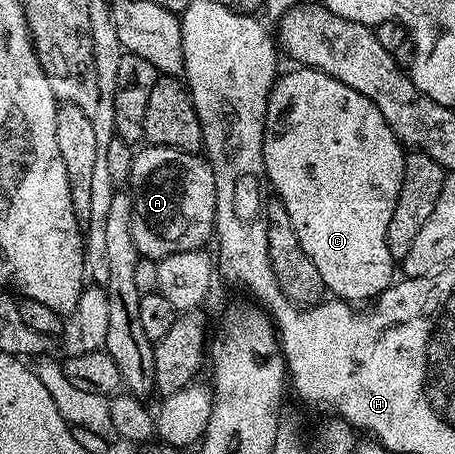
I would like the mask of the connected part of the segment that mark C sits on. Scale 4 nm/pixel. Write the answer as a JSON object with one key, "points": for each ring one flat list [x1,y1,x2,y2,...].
{"points":[[292,69,289,75,281,74,272,87,268,98,268,111,264,115,264,173,267,182,272,182,275,198,281,199,286,205,286,213,290,213,290,221,294,221,294,233,298,233,298,241,302,241,302,249,306,249,306,257,314,261,318,273,322,273,325,288,335,298,345,301,356,299,375,300,386,288,392,286,392,266,394,260,386,245,386,229,390,225,390,217,394,217,394,205,398,201,398,193,404,176,405,148,396,134,390,129,386,117,362,93,350,89,342,81,332,79,319,69]]}

